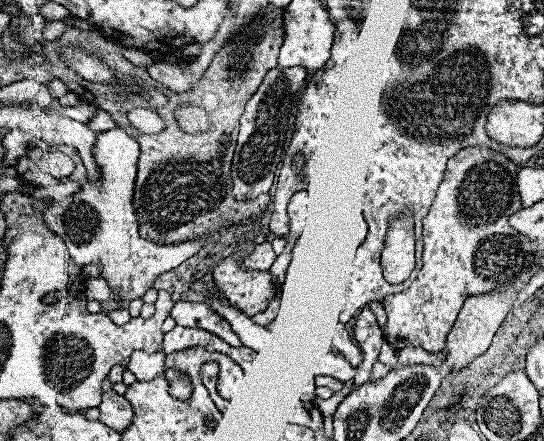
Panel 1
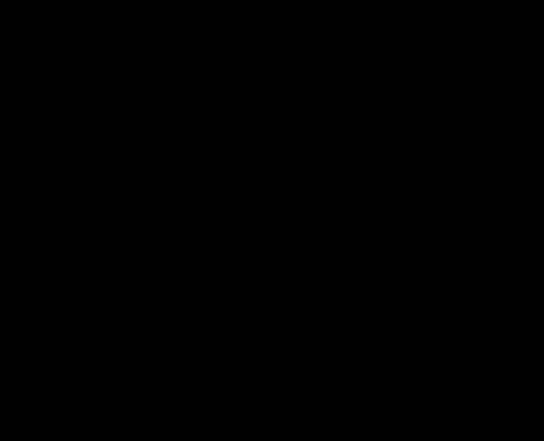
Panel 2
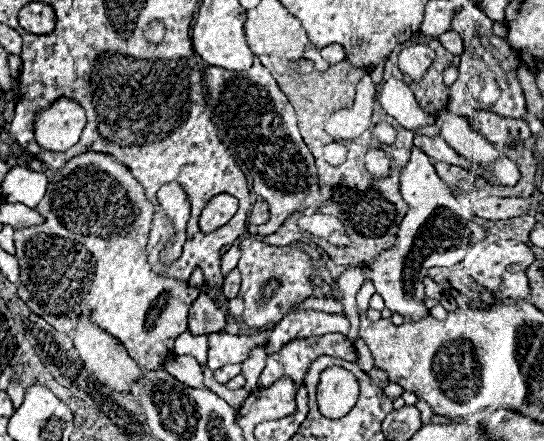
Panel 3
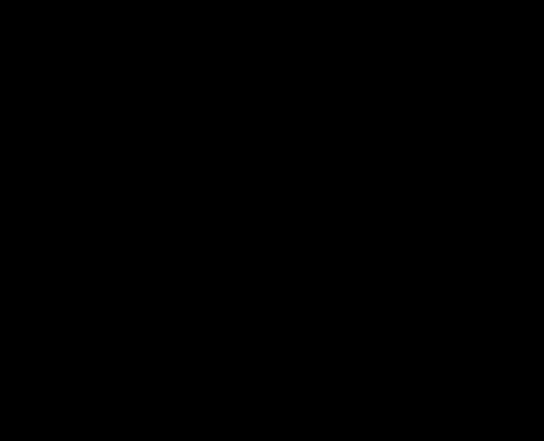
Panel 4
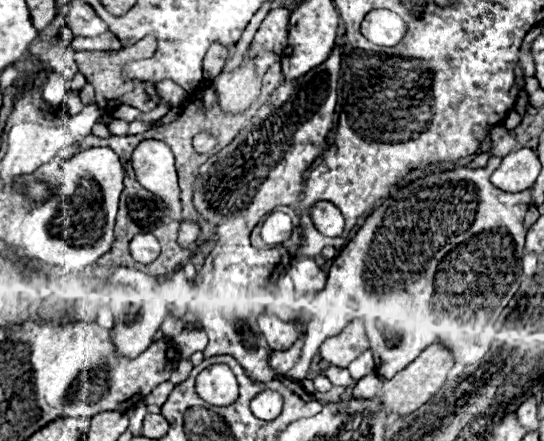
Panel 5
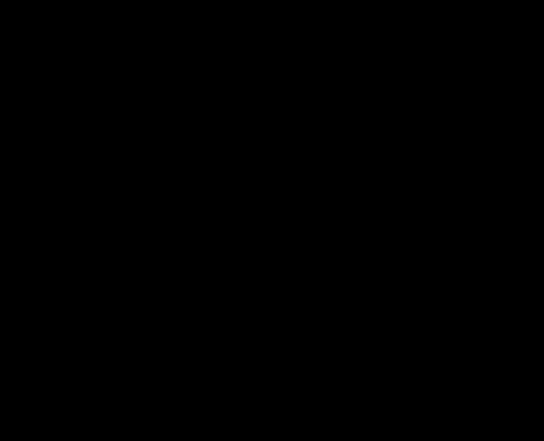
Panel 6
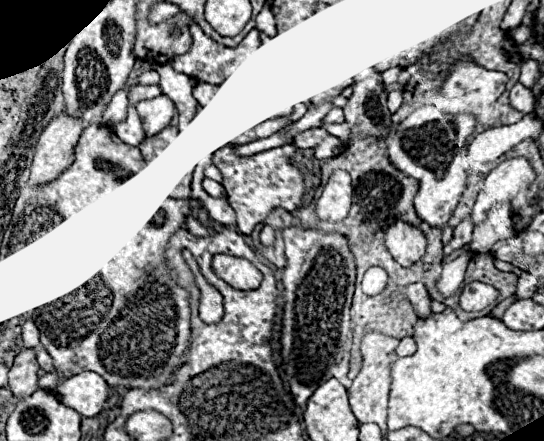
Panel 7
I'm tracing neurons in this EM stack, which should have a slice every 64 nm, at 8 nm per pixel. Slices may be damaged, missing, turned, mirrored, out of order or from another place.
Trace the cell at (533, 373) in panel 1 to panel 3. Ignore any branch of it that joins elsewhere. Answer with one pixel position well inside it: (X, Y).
(14, 390)

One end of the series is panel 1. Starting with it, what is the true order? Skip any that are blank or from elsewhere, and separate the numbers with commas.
1, 3, 7, 5

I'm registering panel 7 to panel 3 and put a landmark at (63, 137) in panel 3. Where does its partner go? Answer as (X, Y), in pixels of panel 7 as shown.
(146, 416)

